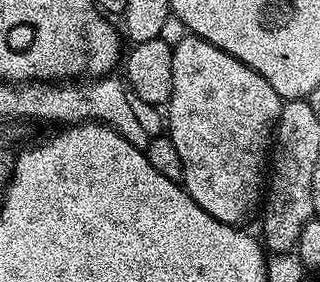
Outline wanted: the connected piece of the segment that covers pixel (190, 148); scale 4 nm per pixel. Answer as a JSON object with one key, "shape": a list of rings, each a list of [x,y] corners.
{"shape":[[[194,36],[183,37],[187,38],[181,39],[179,43],[176,41],[173,46],[173,92],[170,102],[165,107],[165,130],[173,140],[173,145],[177,147],[177,153],[181,156],[181,164],[183,165],[181,185],[198,206],[205,208],[205,212],[209,212],[209,216],[213,216],[230,226],[239,226],[255,209],[255,213],[260,209],[261,199],[265,194],[265,179],[269,174],[269,151],[273,146],[273,135],[275,127],[279,125],[284,99],[280,98],[277,92],[273,92],[273,87],[269,85],[269,80],[265,80],[265,76],[261,76],[253,68],[241,64],[241,60],[229,56],[229,52]]]}

